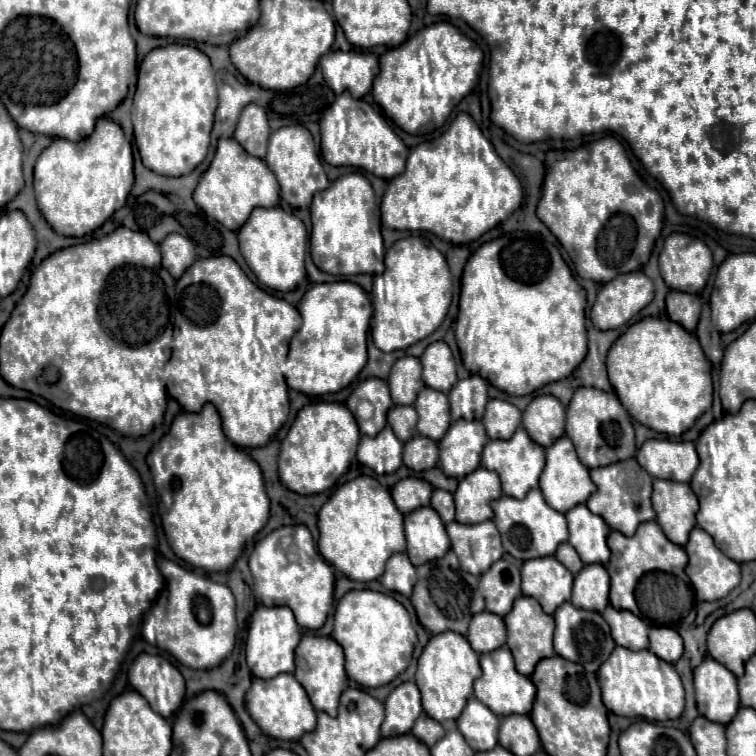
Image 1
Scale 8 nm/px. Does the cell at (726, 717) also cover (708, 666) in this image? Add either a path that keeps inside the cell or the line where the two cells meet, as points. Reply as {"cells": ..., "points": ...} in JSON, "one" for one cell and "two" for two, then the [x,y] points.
{"cells":"one","points":[[717,708],[712,674]]}

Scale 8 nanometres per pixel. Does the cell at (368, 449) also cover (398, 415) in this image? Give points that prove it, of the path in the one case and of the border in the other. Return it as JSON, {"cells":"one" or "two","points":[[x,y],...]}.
{"cells":"two","points":[[387,424],[390,427],[392,427],[392,429],[395,431],[396,437],[398,437],[398,439],[403,444]]}

